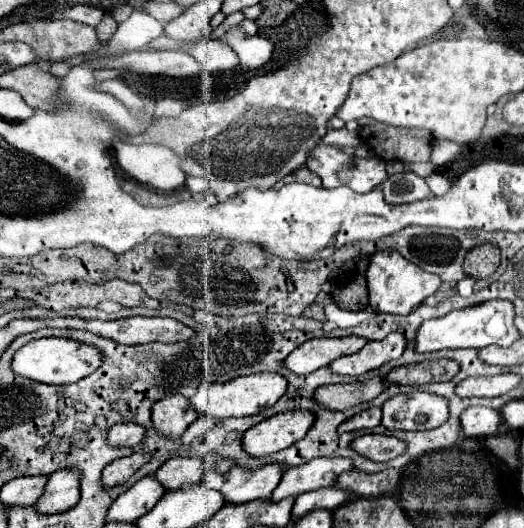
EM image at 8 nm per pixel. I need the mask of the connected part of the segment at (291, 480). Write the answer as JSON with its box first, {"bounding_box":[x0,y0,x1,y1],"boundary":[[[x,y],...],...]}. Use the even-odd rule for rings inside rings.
{"bounding_box":[270,458,352,502],"boundary":[[[314,458],[302,466],[294,466],[284,472],[284,478],[276,486],[270,502],[280,502],[288,496],[298,496],[324,486],[334,486],[344,470],[352,470],[350,458]]]}

